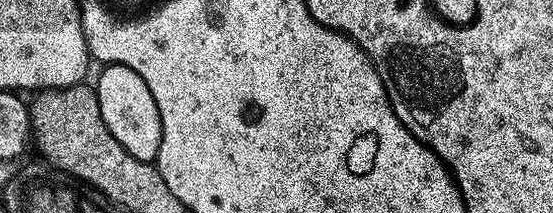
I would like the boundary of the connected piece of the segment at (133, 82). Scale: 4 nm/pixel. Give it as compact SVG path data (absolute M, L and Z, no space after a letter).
M105 64L100 67L101 75L95 81L99 114L107 124L107 130L135 160L156 163L159 144L163 140L163 124L159 120L159 108L155 104L155 96L151 96L151 88L143 81L139 72L131 72L123 64Z

